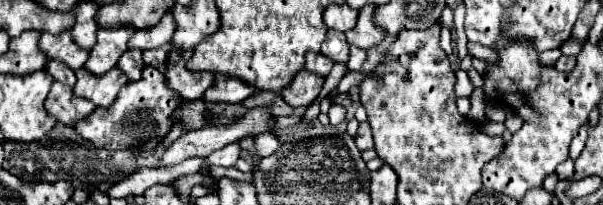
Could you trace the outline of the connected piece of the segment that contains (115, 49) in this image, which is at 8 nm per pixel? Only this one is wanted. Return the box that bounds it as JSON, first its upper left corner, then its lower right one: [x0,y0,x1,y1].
[84,27,134,75]

